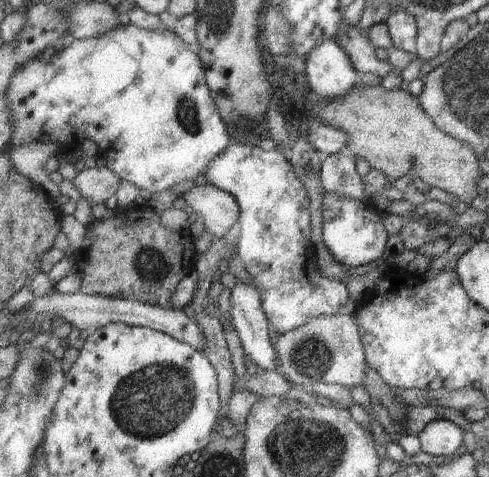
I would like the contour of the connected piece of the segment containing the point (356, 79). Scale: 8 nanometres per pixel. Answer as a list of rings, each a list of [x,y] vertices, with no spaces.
[[[326,38],[316,44],[305,58],[303,80],[313,95],[322,100],[336,100],[346,96],[354,86],[362,85],[362,73],[359,73],[346,52],[334,40]]]

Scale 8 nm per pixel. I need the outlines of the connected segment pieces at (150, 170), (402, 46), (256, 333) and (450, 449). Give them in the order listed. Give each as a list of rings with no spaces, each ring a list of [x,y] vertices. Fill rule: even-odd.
[[[125,23],[106,34],[94,36],[88,39],[75,39],[74,42],[66,47],[63,51],[54,54],[51,60],[47,61],[43,56],[30,60],[24,64],[23,68],[16,70],[15,76],[12,76],[10,90],[8,90],[8,102],[12,109],[12,120],[15,120],[16,133],[13,146],[24,146],[31,142],[39,140],[54,140],[59,143],[65,150],[73,150],[82,146],[85,140],[93,140],[102,152],[107,152],[110,157],[107,165],[118,176],[123,177],[125,181],[130,181],[138,186],[140,190],[149,190],[151,194],[158,194],[164,190],[170,190],[186,180],[192,180],[200,174],[204,174],[211,166],[214,160],[223,154],[230,146],[230,129],[224,124],[220,112],[210,96],[210,86],[207,84],[207,77],[204,74],[204,64],[199,59],[188,42],[184,40],[174,28],[162,26],[155,30],[141,28],[136,24]]]
[[[396,8],[396,12],[390,12],[385,24],[392,38],[392,47],[406,54],[414,54],[417,43],[416,20],[402,8]]]
[[[242,281],[231,288],[231,294],[232,323],[236,334],[239,334],[243,350],[261,371],[277,370],[274,332],[262,310],[259,292]]]
[[[436,420],[424,426],[417,436],[421,451],[430,456],[452,456],[463,444],[463,430],[450,420]]]

